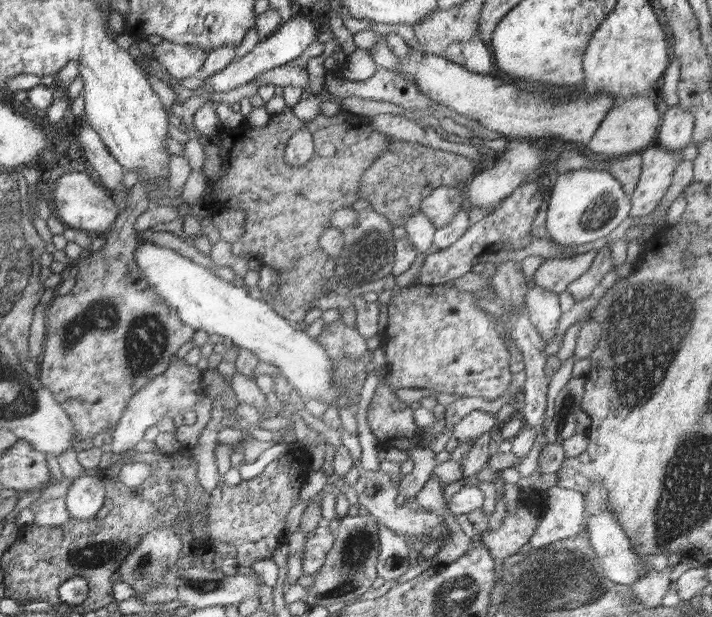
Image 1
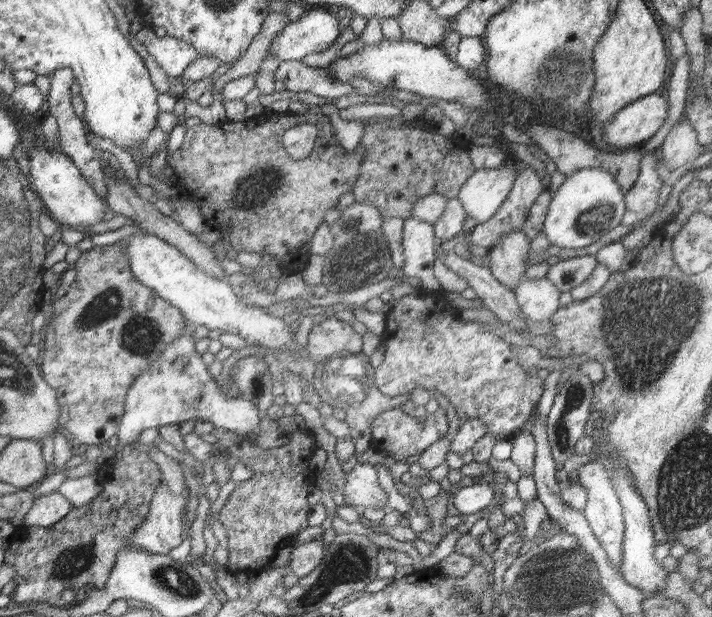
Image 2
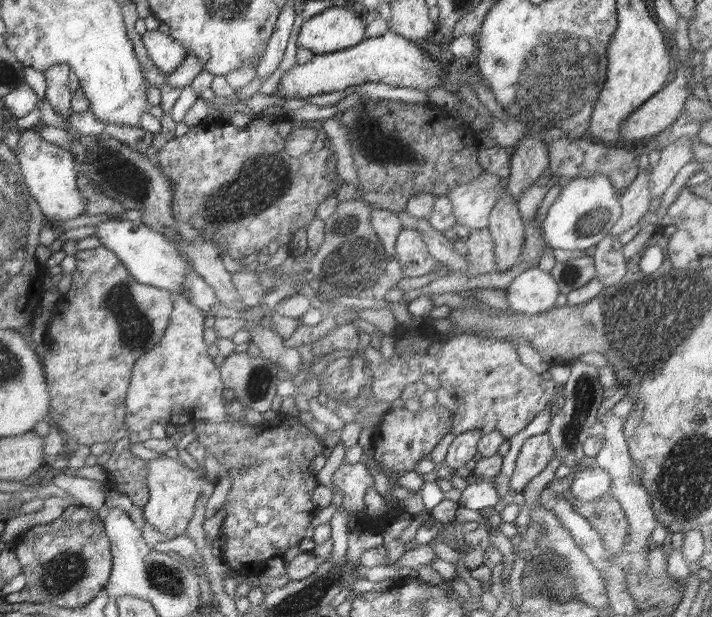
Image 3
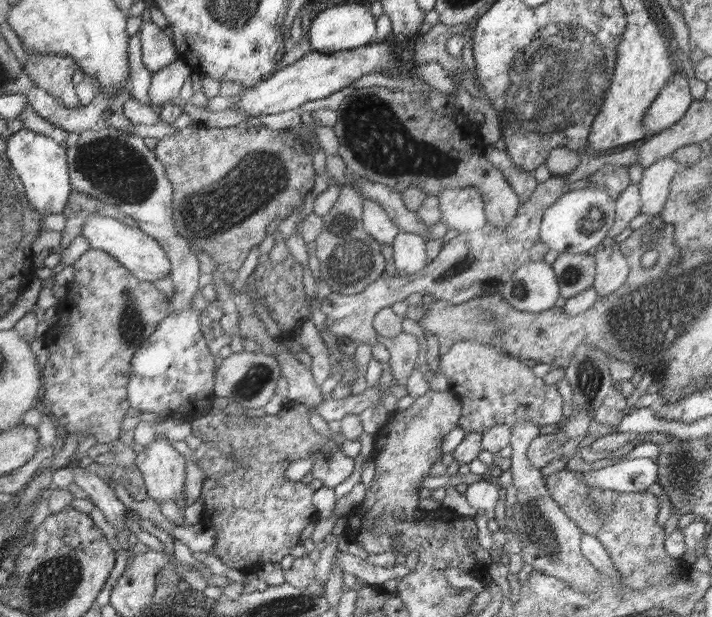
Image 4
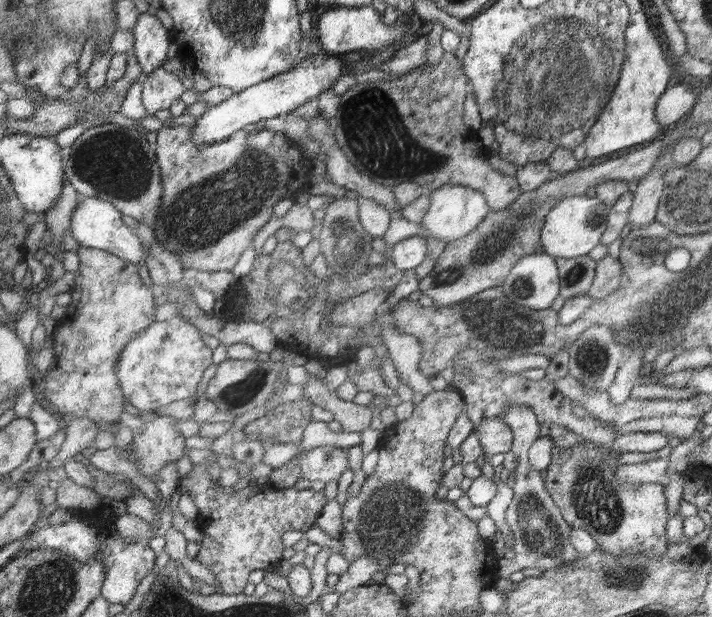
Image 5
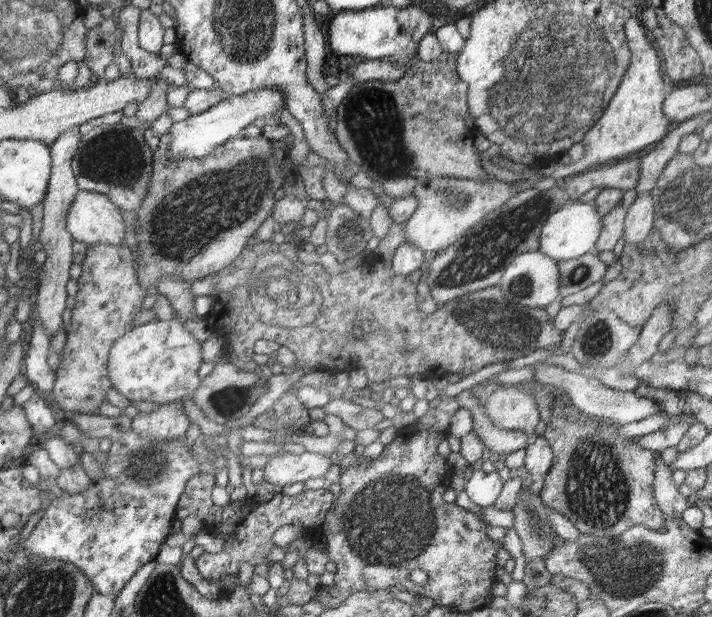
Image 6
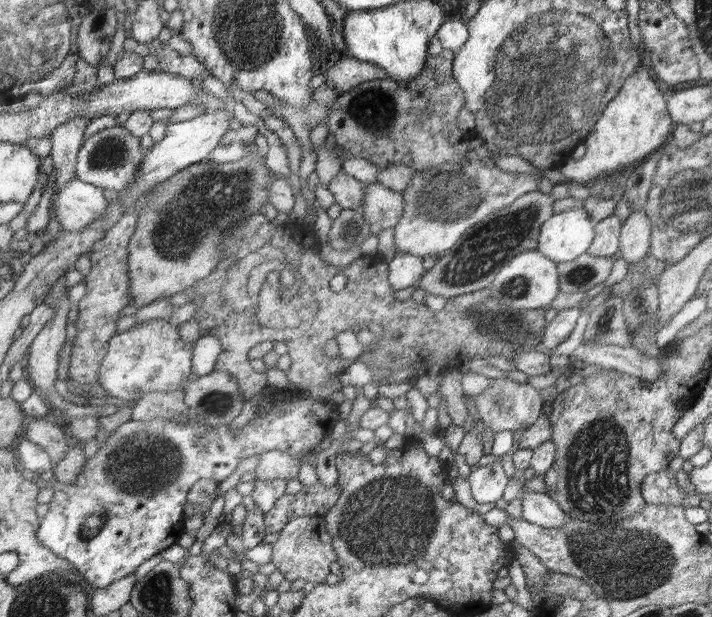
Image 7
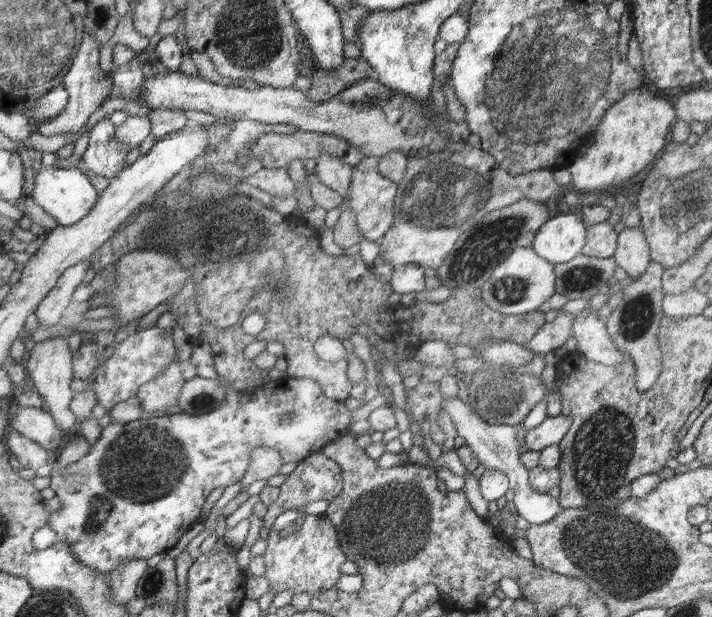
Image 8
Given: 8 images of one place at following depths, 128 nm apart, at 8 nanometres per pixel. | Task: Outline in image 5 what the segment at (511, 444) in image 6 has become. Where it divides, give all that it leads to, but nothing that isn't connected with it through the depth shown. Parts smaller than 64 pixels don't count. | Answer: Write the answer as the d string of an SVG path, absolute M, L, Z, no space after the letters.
M490 418L483 420L475 427L484 455L504 454L510 450L513 441L511 428L502 418Z

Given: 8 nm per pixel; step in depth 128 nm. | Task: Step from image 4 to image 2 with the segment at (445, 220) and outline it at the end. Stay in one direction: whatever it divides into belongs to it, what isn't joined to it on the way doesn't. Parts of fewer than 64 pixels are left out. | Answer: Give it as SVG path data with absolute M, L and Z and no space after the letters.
M512 156L503 167L477 170L459 190L457 200L463 204L467 216L482 224L498 212L516 182L516 165Z

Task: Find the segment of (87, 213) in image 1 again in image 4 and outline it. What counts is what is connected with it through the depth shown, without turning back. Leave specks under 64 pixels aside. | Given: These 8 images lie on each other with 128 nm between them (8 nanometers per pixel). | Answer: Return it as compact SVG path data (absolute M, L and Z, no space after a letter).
M26 128L8 137L7 154L15 166L20 182L26 188L29 201L40 214L63 213L69 204L73 188L70 167L67 165L67 149L51 137Z

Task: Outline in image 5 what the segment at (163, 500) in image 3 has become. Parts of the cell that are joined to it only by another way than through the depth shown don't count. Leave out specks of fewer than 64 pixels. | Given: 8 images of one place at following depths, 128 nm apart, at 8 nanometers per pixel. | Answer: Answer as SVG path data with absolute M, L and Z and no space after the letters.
M160 414L156 419L146 423L145 428L133 438L132 449L135 460L138 460L137 468L148 480L152 480L152 476L158 474L169 461L178 461L185 454L186 437L175 429L174 425L173 417Z

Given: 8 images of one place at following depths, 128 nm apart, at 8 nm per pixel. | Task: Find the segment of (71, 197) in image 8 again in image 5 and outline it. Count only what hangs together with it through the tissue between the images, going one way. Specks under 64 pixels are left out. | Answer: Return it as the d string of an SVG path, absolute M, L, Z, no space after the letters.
M95 197L81 198L72 213L68 230L80 246L107 250L127 263L131 262L136 265L147 260L147 248L135 231L122 222L122 213L111 202Z

